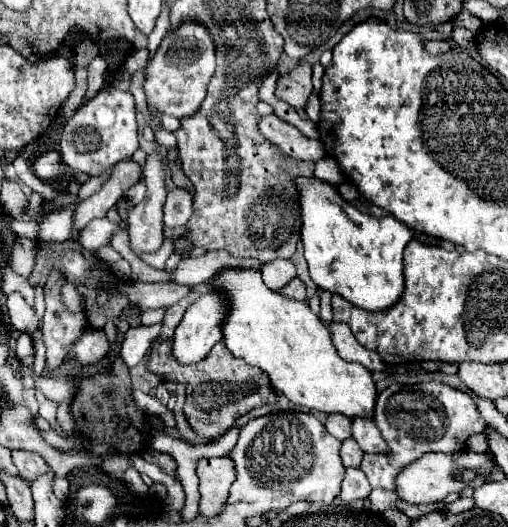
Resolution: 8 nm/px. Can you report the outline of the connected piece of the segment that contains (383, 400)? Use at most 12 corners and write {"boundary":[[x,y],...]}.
{"boundary":[[390,384],[372,414],[390,452],[364,454],[372,488],[426,452],[458,452],[486,422],[466,392]]}

